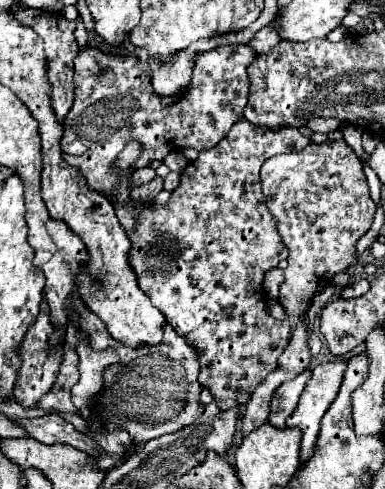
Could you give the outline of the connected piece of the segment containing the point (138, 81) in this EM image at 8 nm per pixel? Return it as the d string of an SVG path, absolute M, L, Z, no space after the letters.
M244 44L198 52L190 84L182 92L162 98L154 92L150 76L136 58L120 58L88 46L82 48L74 60L74 106L64 122L62 158L82 170L92 190L110 192L116 182L110 166L128 140L140 140L142 144L142 154L136 162L138 168L150 166L154 160L164 160L180 148L210 150L242 118L250 92L246 68L254 58L256 52Z

